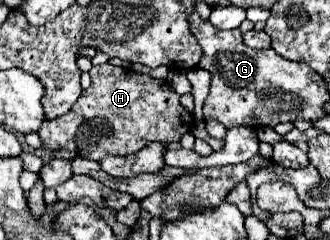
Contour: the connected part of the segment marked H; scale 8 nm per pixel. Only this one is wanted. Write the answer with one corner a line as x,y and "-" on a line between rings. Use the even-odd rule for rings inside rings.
110,62
92,66
90,70
92,84
90,88
82,90
80,98
72,106
72,110
60,118
46,120
44,126
40,126
38,134
42,140
42,148
50,152
68,150
78,152
78,156
90,158
100,162
104,156
128,156
142,150
148,142
180,142
180,138
190,132
192,128
192,114
180,104
180,94
166,82
152,78
148,74
138,74
134,70
124,70
118,66
112,66

